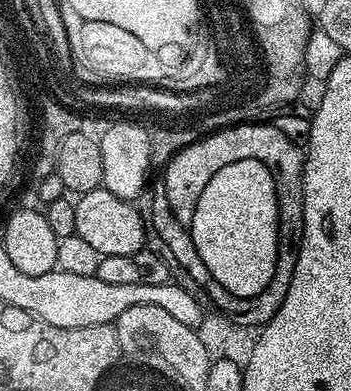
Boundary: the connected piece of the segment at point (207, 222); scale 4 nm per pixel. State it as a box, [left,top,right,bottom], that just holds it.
[189,161,278,299]

